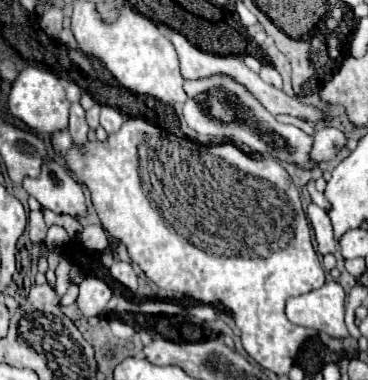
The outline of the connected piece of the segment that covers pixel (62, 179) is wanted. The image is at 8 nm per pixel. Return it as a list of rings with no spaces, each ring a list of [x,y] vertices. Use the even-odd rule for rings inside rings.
[[[48,161],[42,167],[42,177],[26,179],[24,189],[40,201],[42,207],[54,213],[66,213],[72,217],[86,215],[86,203],[82,187],[66,175],[66,167],[56,161]]]

